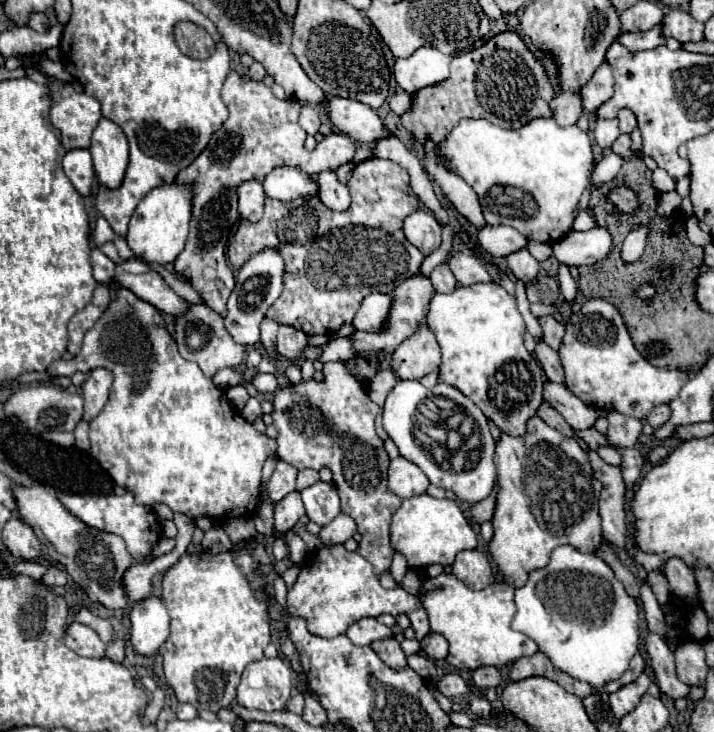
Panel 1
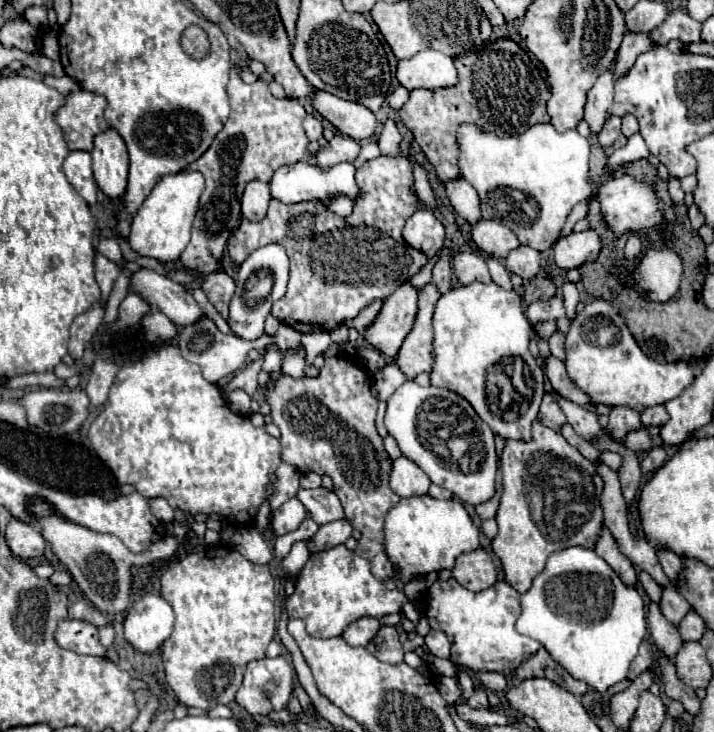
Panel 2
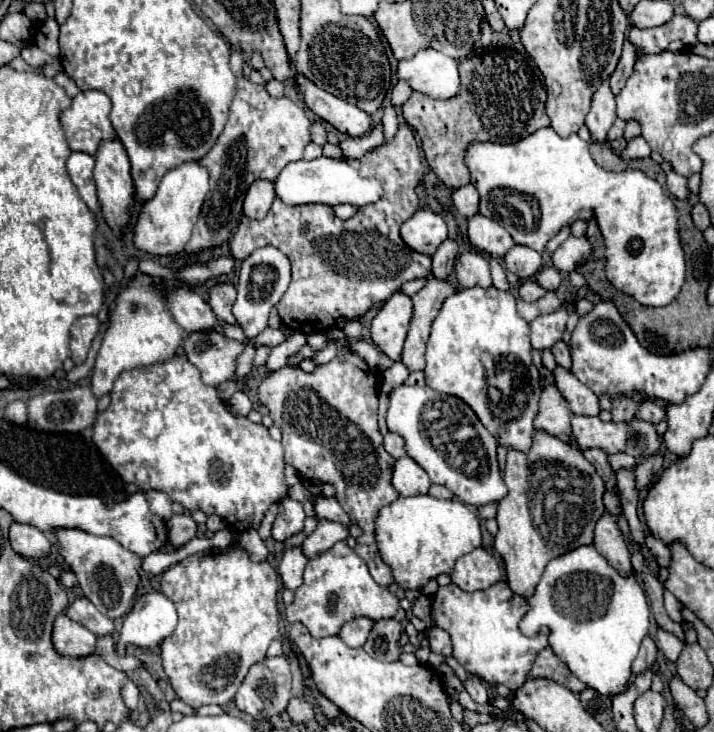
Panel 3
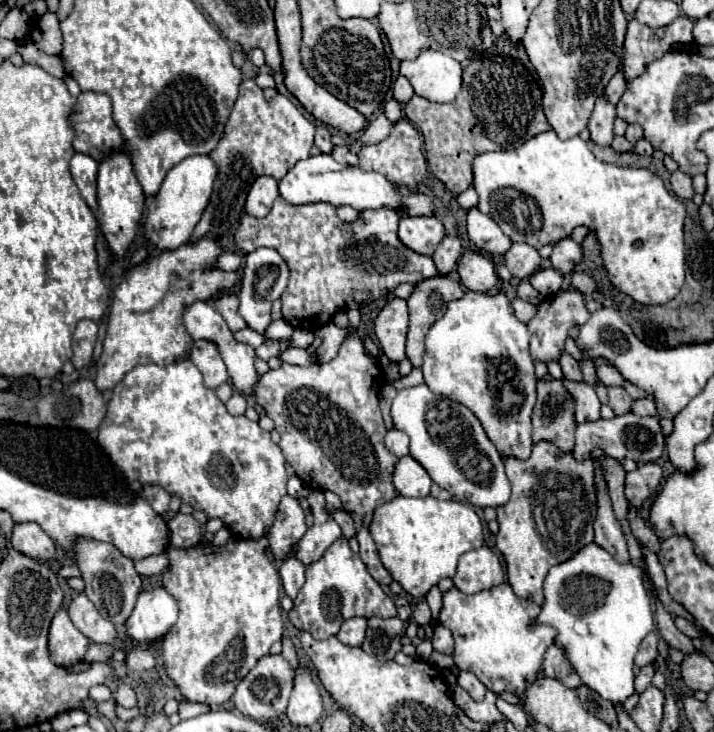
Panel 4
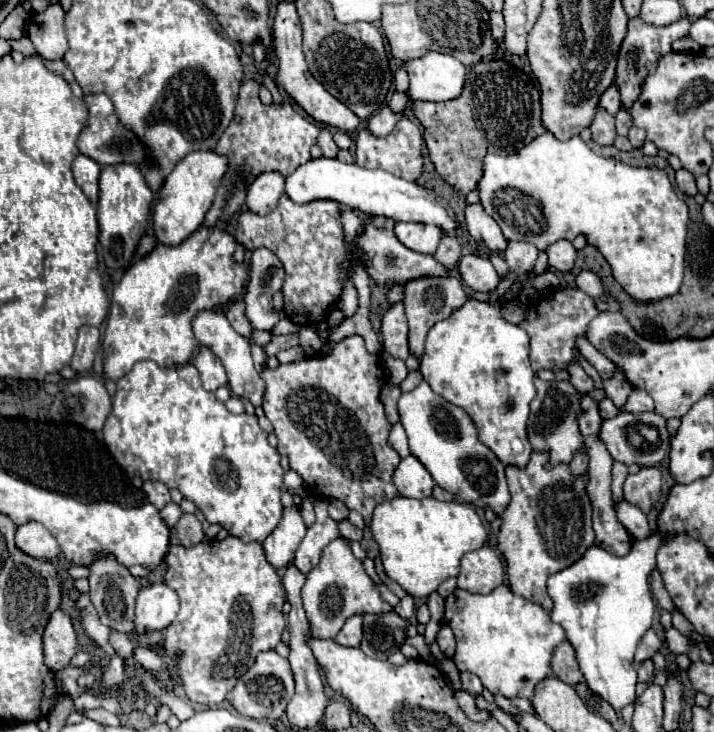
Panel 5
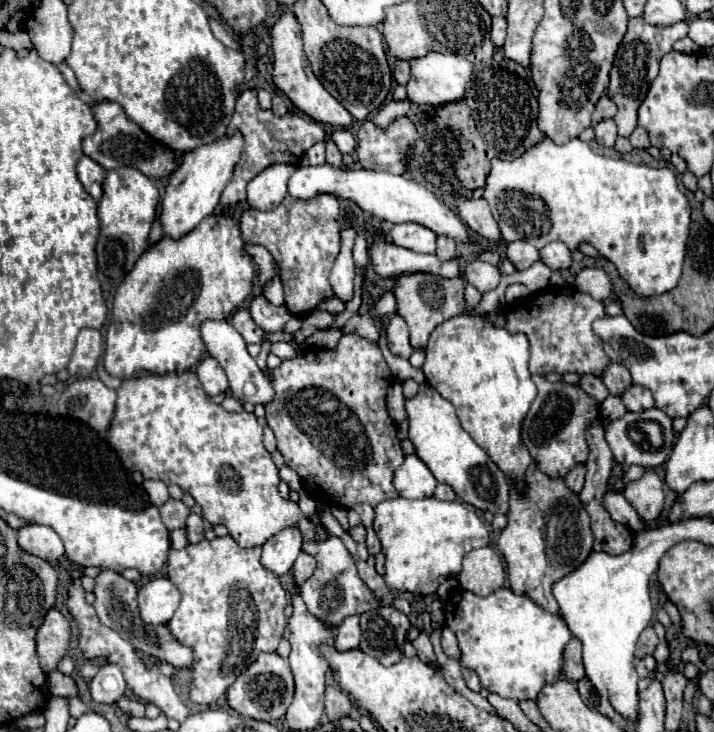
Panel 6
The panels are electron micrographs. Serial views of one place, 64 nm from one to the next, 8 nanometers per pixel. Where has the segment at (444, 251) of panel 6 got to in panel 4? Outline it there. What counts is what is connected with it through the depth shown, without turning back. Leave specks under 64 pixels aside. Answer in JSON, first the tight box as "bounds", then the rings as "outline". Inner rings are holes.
{"bounds":[432,236,462,274],"outline":[[[446,236],[440,242],[440,246],[436,248],[436,252],[432,254],[432,260],[434,260],[440,274],[448,274],[448,272],[452,272],[456,268],[456,262],[458,262],[460,254],[462,254],[460,240]]]}

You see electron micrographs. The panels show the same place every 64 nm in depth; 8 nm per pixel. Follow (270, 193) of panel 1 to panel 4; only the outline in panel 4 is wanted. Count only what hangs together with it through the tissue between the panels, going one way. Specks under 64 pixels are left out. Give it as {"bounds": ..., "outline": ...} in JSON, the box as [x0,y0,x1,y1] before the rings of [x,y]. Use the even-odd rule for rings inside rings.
{"bounds":[280,154,438,216],"outline":[[[328,154],[310,156],[308,160],[300,160],[282,180],[280,180],[280,196],[290,204],[312,204],[312,202],[328,202],[332,206],[352,206],[358,212],[362,210],[378,210],[390,208],[402,212],[402,216],[438,216],[438,208],[434,198],[422,190],[410,190],[408,186],[398,186],[378,172],[364,172],[360,168],[340,164]]]}

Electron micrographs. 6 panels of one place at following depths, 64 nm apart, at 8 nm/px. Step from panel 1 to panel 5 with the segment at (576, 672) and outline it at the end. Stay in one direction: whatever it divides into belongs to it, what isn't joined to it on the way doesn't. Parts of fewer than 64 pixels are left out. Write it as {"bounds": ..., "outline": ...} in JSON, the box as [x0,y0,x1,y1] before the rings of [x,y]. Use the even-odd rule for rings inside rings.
{"bounds":[548,532,676,712],"outline":[[[654,532],[644,540],[634,540],[626,556],[614,556],[592,546],[572,568],[548,578],[548,594],[554,600],[552,622],[560,622],[566,630],[566,638],[576,648],[576,658],[590,690],[608,700],[616,712],[636,700],[634,652],[654,620],[648,576],[656,568],[660,546],[672,536],[676,534]]]}

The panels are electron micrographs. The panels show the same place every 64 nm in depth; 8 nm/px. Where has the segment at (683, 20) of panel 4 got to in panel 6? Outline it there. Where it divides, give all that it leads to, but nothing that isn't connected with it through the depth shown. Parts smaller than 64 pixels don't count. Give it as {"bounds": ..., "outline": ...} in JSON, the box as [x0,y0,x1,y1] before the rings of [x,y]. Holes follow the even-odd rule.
{"bounds":[606,18,688,136],"outline":[[[630,18],[628,20],[628,32],[624,40],[620,42],[620,48],[614,58],[614,66],[610,72],[610,84],[606,90],[606,96],[618,106],[618,112],[614,116],[614,122],[618,126],[618,136],[630,136],[634,128],[638,126],[638,108],[642,100],[648,94],[650,84],[658,76],[658,64],[664,54],[668,54],[676,40],[684,38],[688,34],[686,22],[676,22],[672,26],[652,26],[644,22],[642,18]]]}

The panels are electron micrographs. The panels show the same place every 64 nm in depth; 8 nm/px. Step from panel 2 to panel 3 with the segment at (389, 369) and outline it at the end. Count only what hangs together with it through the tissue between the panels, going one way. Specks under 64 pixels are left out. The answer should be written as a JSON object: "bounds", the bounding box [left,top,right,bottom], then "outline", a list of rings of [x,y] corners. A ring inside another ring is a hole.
{"bounds":[380,362,410,392],"outline":[[[394,362],[394,366],[390,370],[382,372],[380,390],[382,392],[392,392],[396,386],[400,386],[408,378],[408,374],[410,374],[410,370],[402,362]]]}

